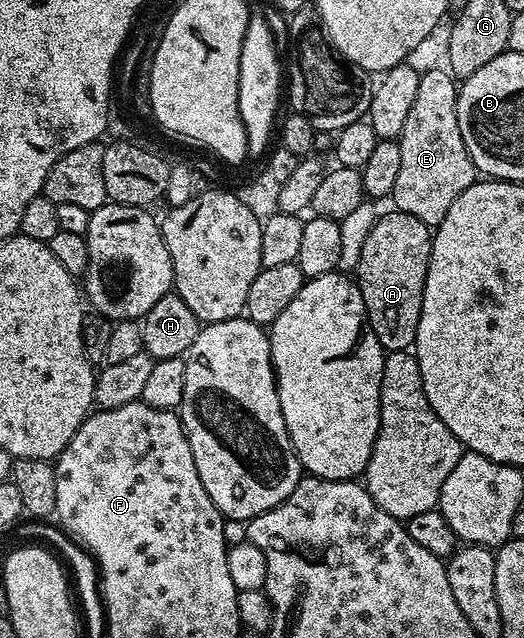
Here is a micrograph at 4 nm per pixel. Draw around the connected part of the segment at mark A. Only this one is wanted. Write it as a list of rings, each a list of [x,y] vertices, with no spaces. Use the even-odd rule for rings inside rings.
[[[390,209],[387,215],[385,213],[379,217],[372,226],[371,233],[365,238],[356,270],[356,282],[364,297],[366,319],[370,323],[372,333],[376,333],[382,350],[387,353],[405,351],[414,346],[424,301],[424,285],[428,277],[431,238],[431,228],[426,227],[424,221],[397,209]]]

